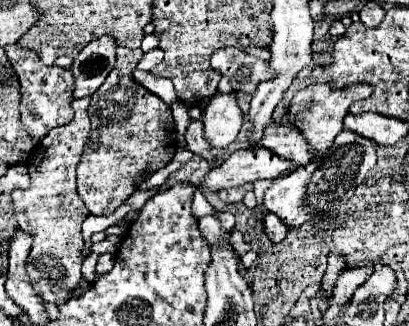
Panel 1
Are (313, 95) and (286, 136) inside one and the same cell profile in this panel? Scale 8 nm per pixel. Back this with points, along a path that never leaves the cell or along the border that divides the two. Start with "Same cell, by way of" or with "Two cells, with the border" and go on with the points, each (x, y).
Two cells, with the border (284, 121), (290, 122), (290, 124), (295, 129), (297, 129), (299, 133), (301, 133), (302, 138), (306, 139), (310, 156), (314, 156)

